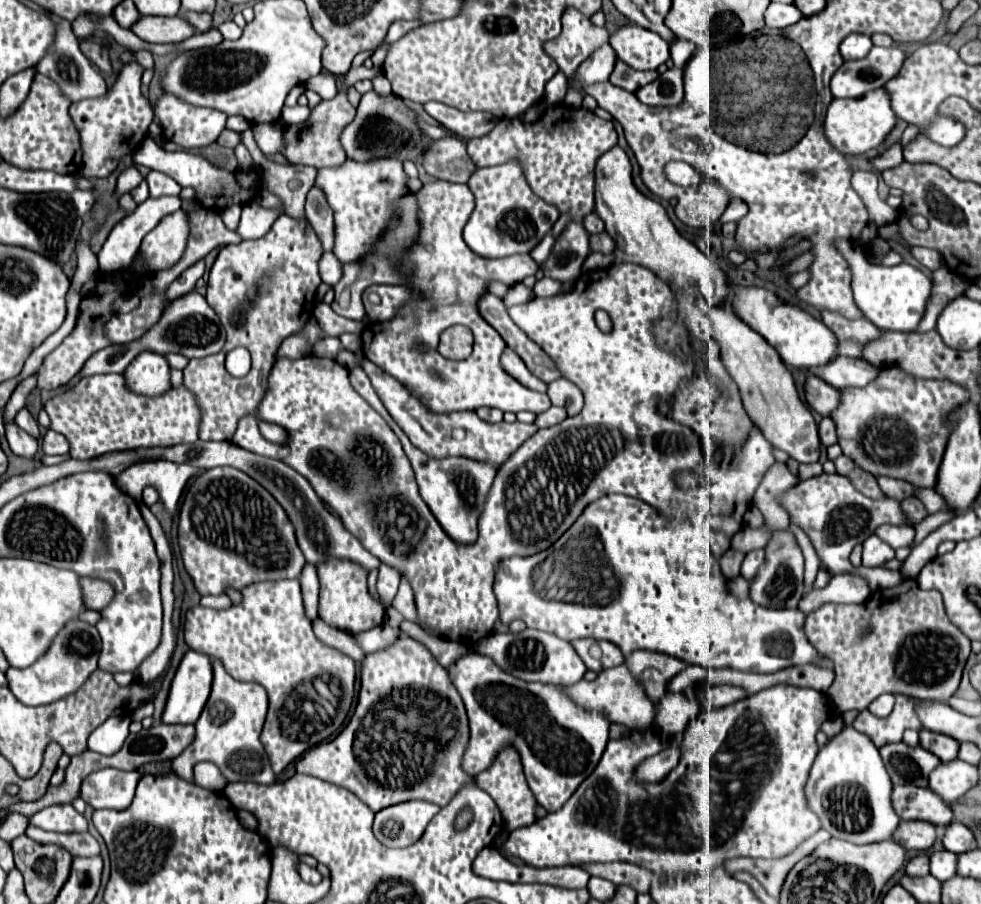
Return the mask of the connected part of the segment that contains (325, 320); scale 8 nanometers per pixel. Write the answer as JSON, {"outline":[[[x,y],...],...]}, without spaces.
{"outline":[[[318,302],[316,308],[314,308],[314,316],[318,318],[320,326],[326,330],[328,336],[340,336],[344,332],[352,332],[352,334],[362,334],[364,330],[364,322],[362,320],[350,320],[350,318],[344,318],[340,314],[336,314],[330,304],[326,302]]]}

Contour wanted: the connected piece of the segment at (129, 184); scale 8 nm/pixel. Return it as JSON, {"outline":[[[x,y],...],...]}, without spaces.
{"outline":[[[128,168],[128,170],[124,170],[124,172],[120,174],[120,178],[118,178],[118,186],[116,186],[114,196],[120,198],[122,194],[134,190],[142,180],[144,180],[144,178],[142,178],[142,174],[140,174],[136,168]]]}

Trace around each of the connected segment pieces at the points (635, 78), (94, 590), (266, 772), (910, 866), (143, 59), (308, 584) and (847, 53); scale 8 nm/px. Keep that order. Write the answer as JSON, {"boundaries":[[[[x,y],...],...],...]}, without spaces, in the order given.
{"boundaries":[[[[616,60],[616,66],[614,66],[614,72],[610,76],[610,82],[614,86],[620,86],[628,92],[636,92],[638,86],[646,86],[650,84],[652,80],[658,78],[658,70],[632,70],[626,62],[620,62]]],[[[80,578],[82,592],[84,592],[84,604],[92,610],[104,610],[112,598],[114,598],[114,586],[106,580],[98,578]]],[[[216,658],[212,660],[212,666],[214,666],[212,694],[196,722],[194,742],[178,758],[172,760],[174,772],[192,784],[196,778],[196,784],[200,784],[202,788],[210,788],[218,792],[226,786],[226,780],[228,782],[244,780],[244,782],[256,782],[256,784],[276,782],[276,774],[272,772],[270,758],[264,750],[264,744],[260,742],[262,726],[266,722],[266,712],[268,712],[266,690],[260,684],[240,682],[232,678],[224,670],[224,664]]],[[[916,856],[906,864],[908,876],[928,876],[930,874],[930,862],[928,856]]],[[[140,50],[140,52],[124,52],[124,54],[122,54],[122,62],[126,64],[126,62],[130,62],[130,60],[138,60],[144,68],[152,68],[152,66],[154,66],[154,58],[152,58],[152,54],[146,52],[146,50]]],[[[306,564],[304,566],[302,576],[300,576],[300,584],[302,584],[306,616],[310,620],[314,620],[318,616],[318,596],[320,596],[320,582],[318,582],[318,574],[316,574],[316,566],[314,564]]],[[[850,34],[840,44],[840,54],[844,60],[860,60],[872,48],[872,40],[866,34]]]]}

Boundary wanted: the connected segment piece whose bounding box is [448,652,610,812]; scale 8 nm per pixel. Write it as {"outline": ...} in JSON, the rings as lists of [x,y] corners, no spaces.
{"outline":[[[470,652],[450,668],[470,718],[470,744],[464,770],[472,776],[488,770],[504,746],[518,750],[530,790],[546,812],[556,812],[598,766],[608,744],[610,722],[596,710],[582,710],[562,686],[524,682],[500,670],[490,658]]]}

